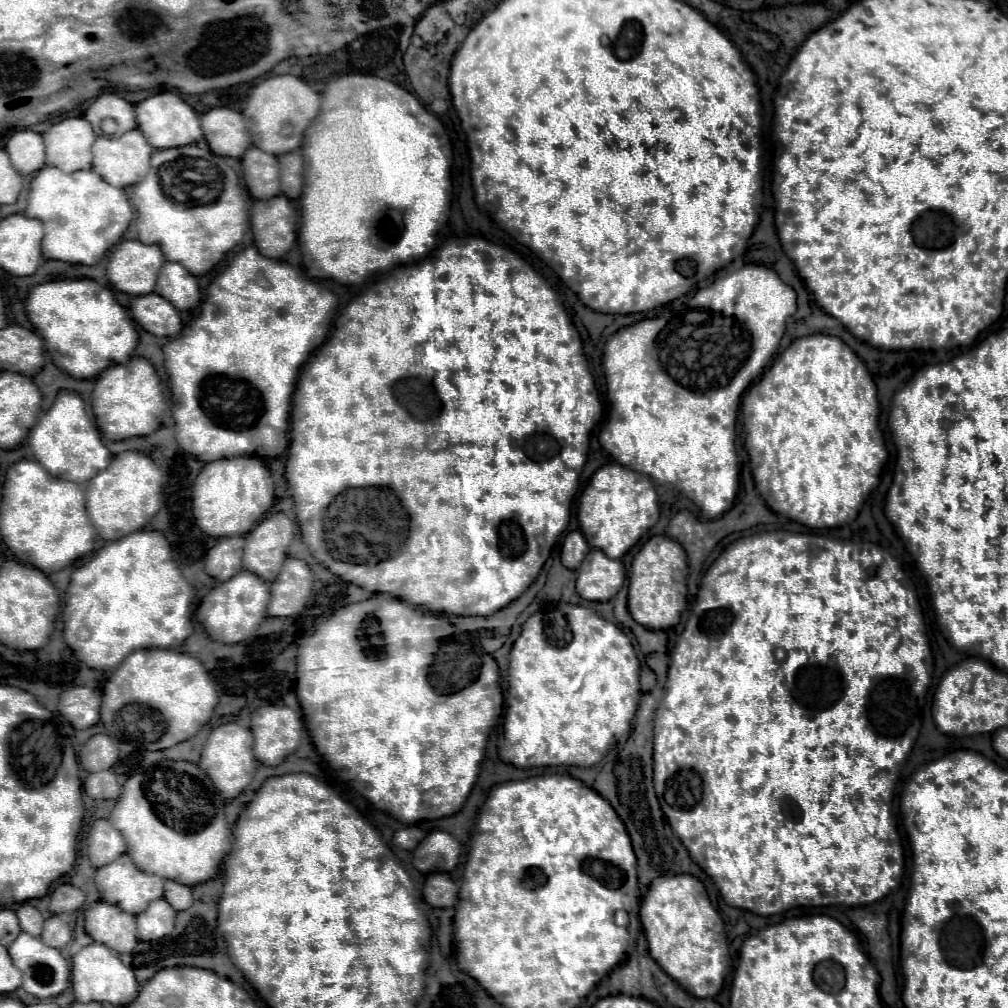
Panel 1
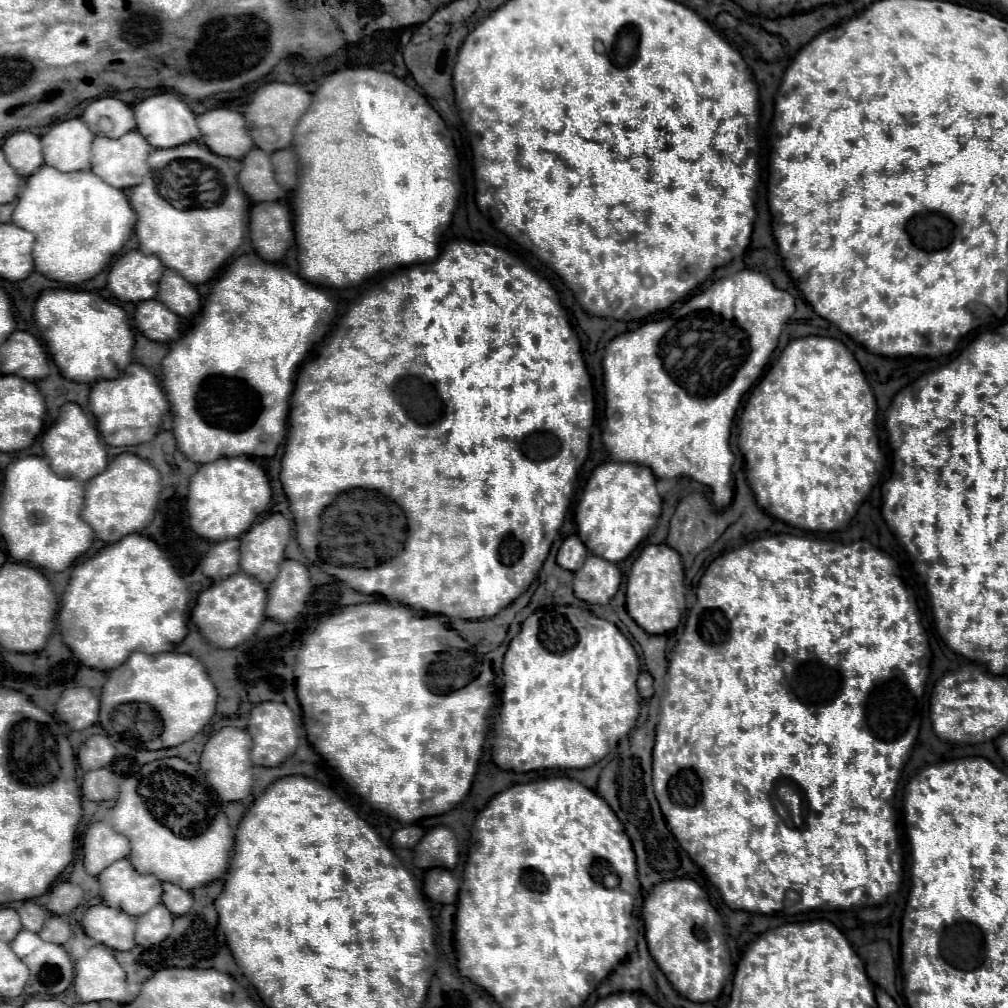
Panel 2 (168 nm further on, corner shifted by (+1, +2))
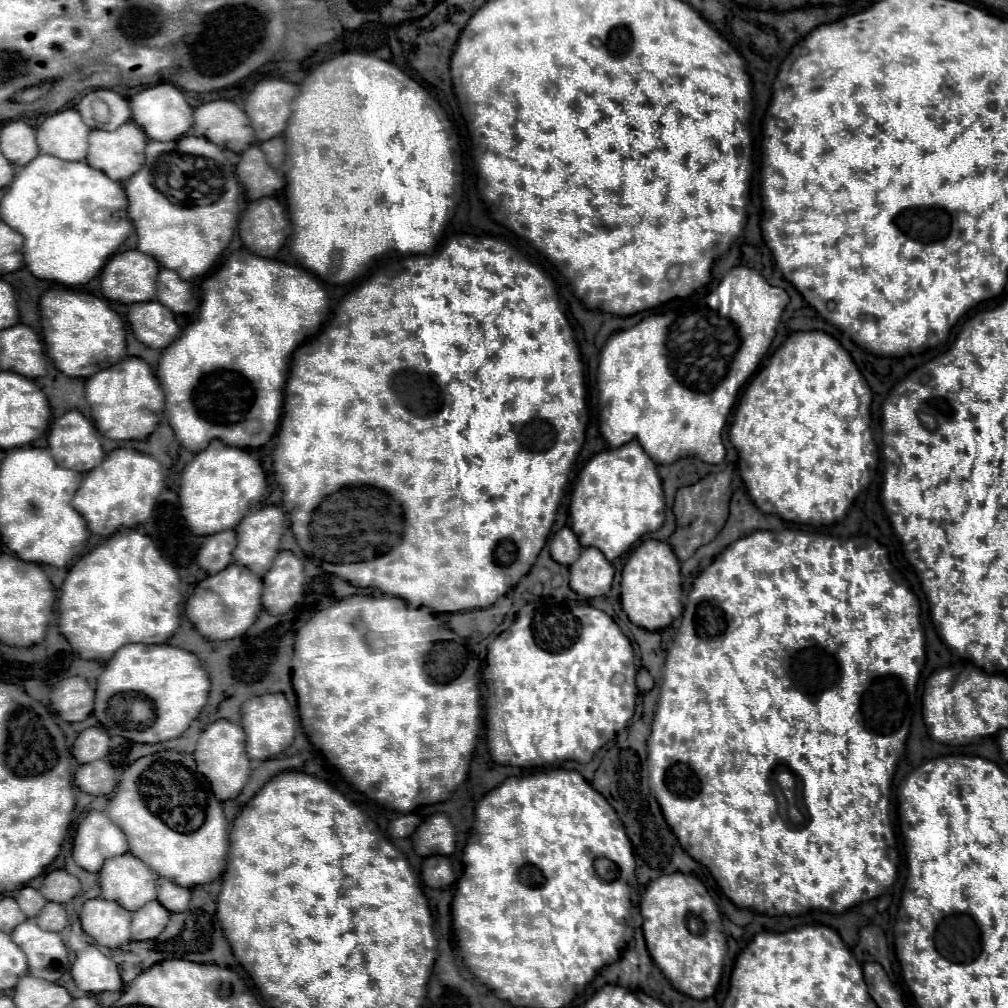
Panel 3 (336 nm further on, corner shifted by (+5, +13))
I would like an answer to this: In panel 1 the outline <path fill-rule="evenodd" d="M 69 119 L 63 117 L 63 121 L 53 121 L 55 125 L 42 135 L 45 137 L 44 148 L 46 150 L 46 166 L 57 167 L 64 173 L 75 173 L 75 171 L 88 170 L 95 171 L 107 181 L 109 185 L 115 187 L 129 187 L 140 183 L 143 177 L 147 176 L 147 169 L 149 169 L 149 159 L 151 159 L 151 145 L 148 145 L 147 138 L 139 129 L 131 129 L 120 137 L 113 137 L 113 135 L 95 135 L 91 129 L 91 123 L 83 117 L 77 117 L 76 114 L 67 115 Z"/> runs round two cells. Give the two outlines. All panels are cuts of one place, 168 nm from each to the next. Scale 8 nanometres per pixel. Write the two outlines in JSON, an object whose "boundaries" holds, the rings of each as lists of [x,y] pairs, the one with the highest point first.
{"boundaries":[[[[76,114],[53,121],[55,125],[45,137],[46,166],[57,167],[64,173],[92,169],[92,145],[97,135],[91,123]]],[[[131,129],[120,137],[113,135],[97,135],[94,145],[92,145],[92,169],[95,173],[103,177],[109,185],[115,187],[129,187],[140,183],[143,177],[147,176],[149,169],[149,159],[151,159],[151,145],[148,145],[147,138],[139,129]]]]}

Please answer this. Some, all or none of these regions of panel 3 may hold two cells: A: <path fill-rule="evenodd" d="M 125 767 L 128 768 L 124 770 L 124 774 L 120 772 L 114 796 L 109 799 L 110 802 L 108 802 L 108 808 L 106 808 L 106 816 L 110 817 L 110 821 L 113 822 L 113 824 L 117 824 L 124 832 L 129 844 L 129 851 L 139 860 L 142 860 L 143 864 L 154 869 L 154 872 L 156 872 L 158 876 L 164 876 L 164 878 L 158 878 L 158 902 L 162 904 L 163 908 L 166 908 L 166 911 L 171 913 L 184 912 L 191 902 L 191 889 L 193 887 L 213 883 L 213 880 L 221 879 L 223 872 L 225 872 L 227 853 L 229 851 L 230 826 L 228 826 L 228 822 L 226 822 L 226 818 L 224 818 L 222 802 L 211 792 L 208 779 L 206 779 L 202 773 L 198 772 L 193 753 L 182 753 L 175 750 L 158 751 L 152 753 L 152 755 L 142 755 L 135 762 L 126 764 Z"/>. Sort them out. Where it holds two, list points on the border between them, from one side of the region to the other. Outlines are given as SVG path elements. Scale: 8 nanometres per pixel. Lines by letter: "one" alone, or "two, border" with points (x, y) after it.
A: two, border (164, 878), (172, 879), (182, 886), (191, 888)

